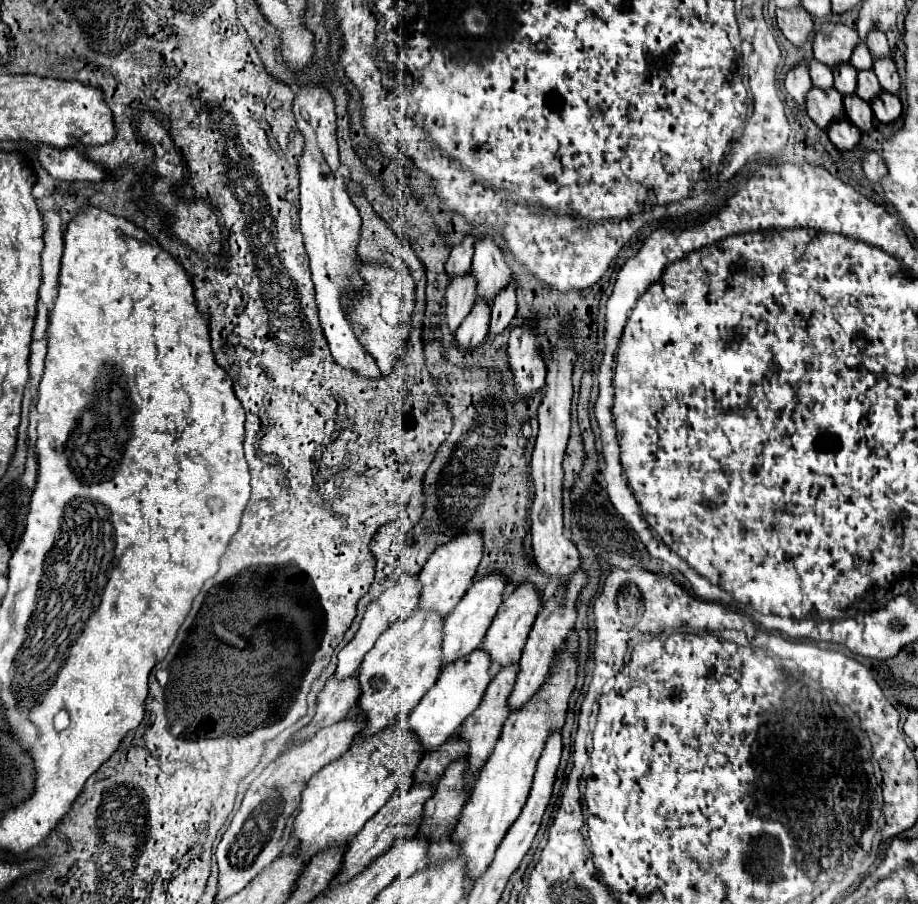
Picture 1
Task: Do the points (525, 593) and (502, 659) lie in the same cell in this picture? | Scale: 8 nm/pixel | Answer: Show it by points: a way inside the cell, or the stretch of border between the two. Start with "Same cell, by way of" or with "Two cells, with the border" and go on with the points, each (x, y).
Same cell, by way of (509, 629), (510, 642)

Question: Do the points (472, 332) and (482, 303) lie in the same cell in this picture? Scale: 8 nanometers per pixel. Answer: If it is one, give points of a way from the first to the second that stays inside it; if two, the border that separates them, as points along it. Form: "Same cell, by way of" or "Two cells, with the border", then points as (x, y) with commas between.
Same cell, by way of (480, 318)

